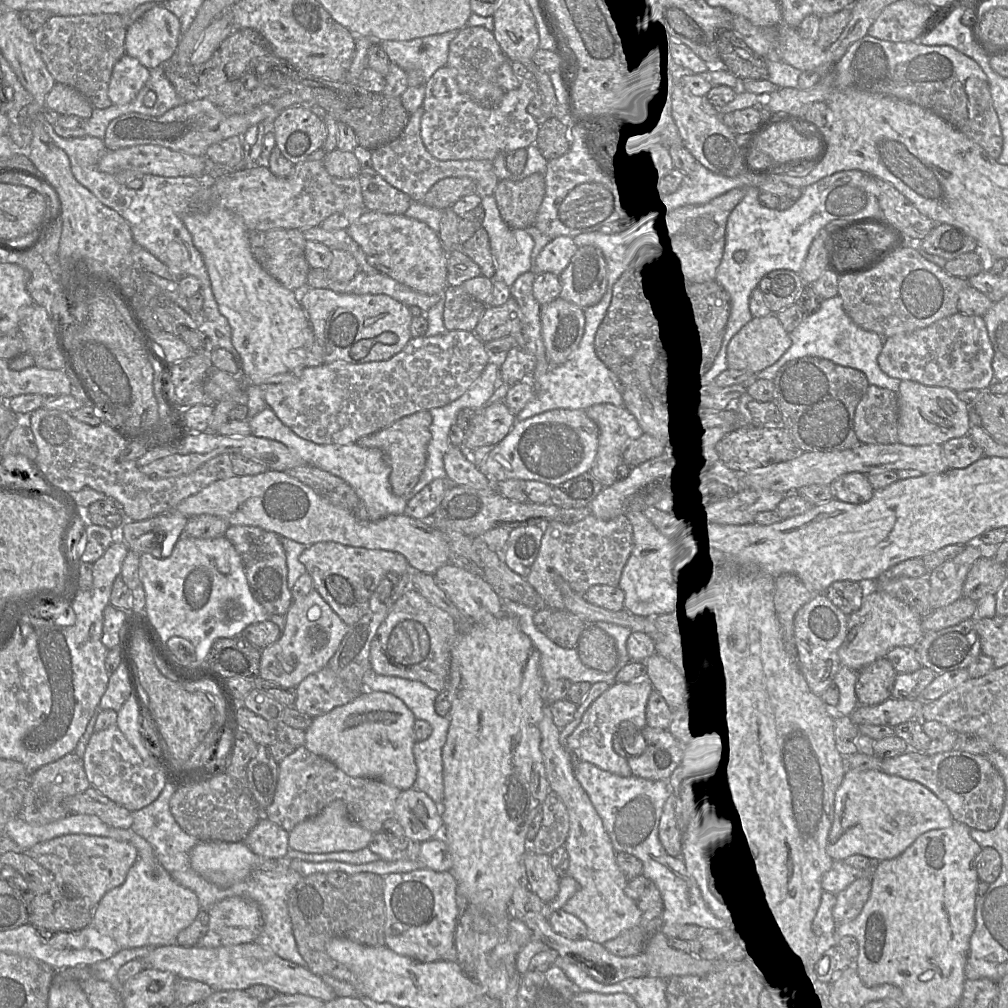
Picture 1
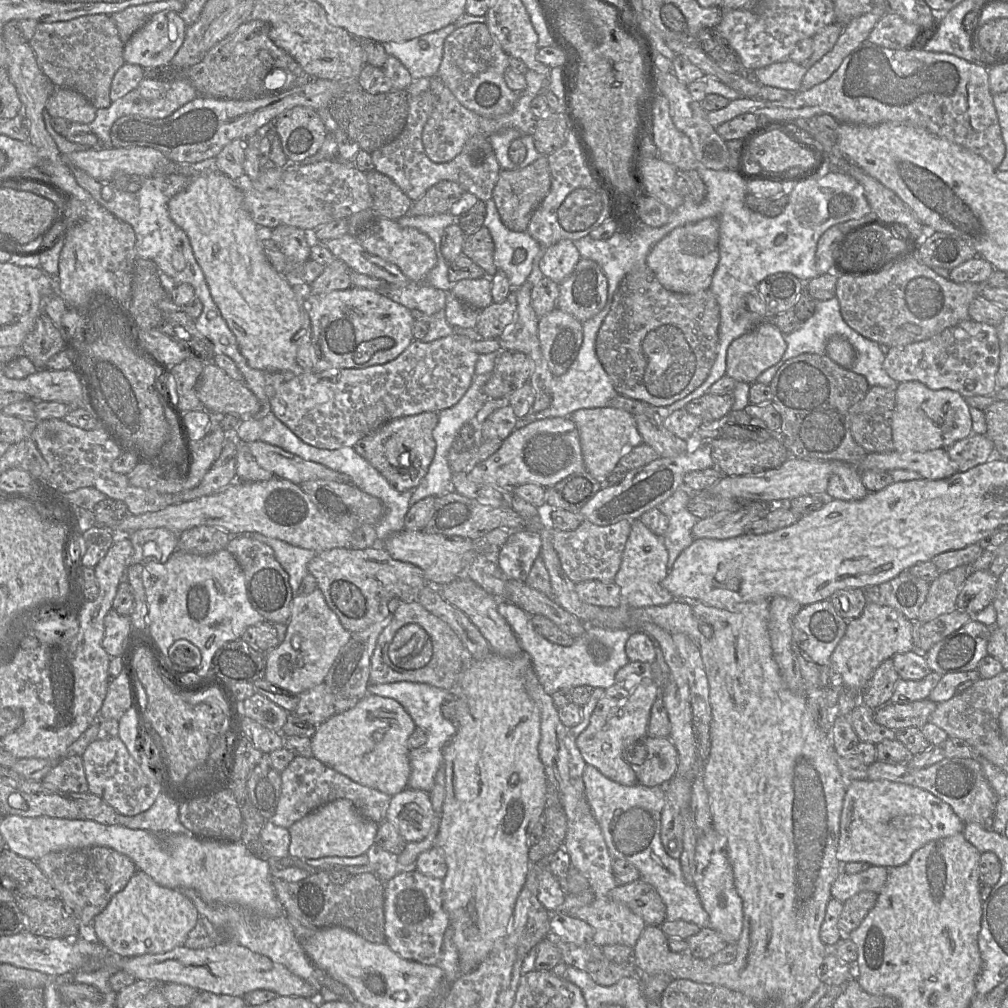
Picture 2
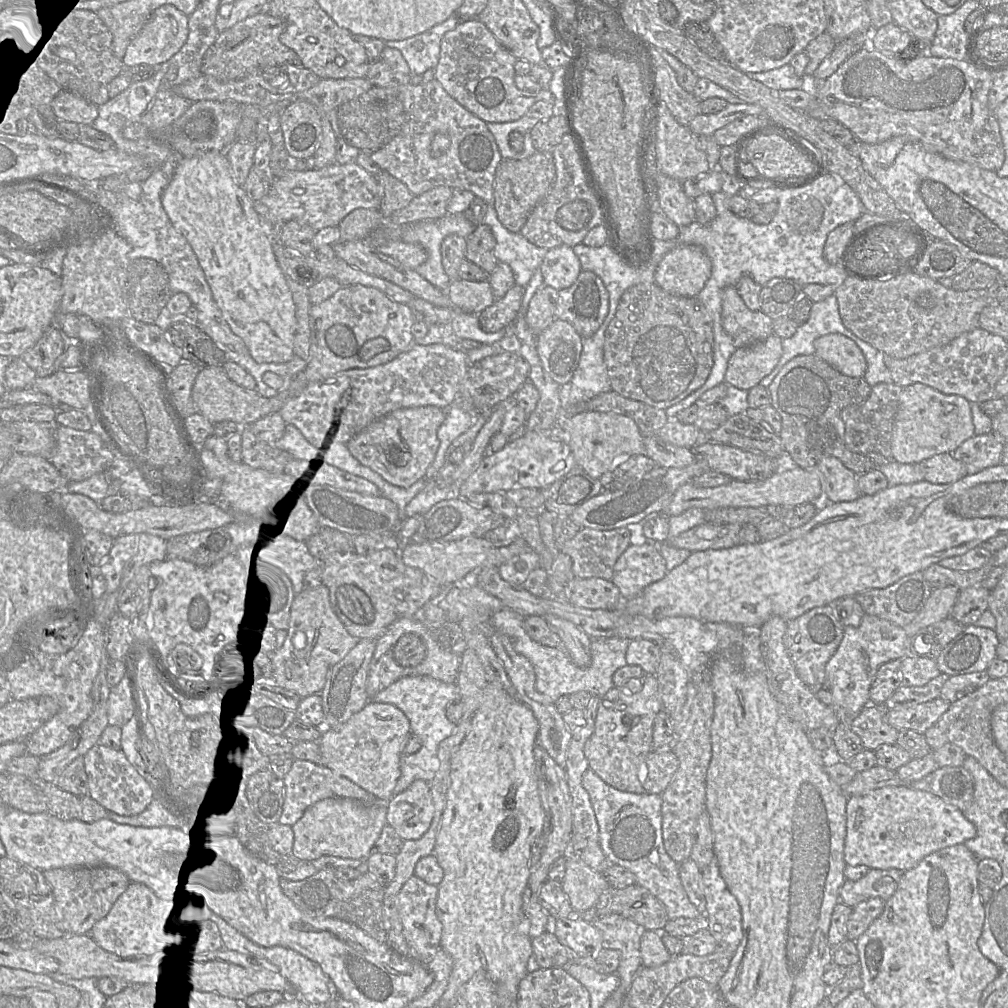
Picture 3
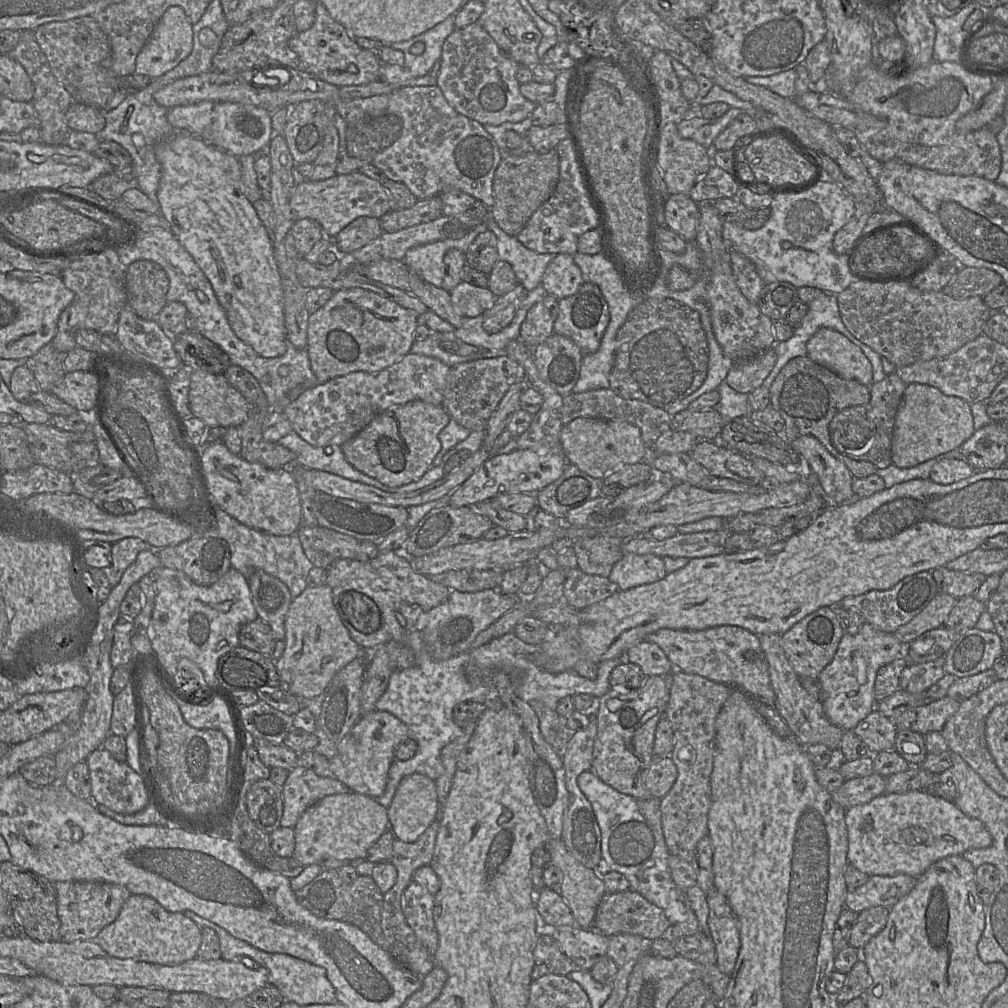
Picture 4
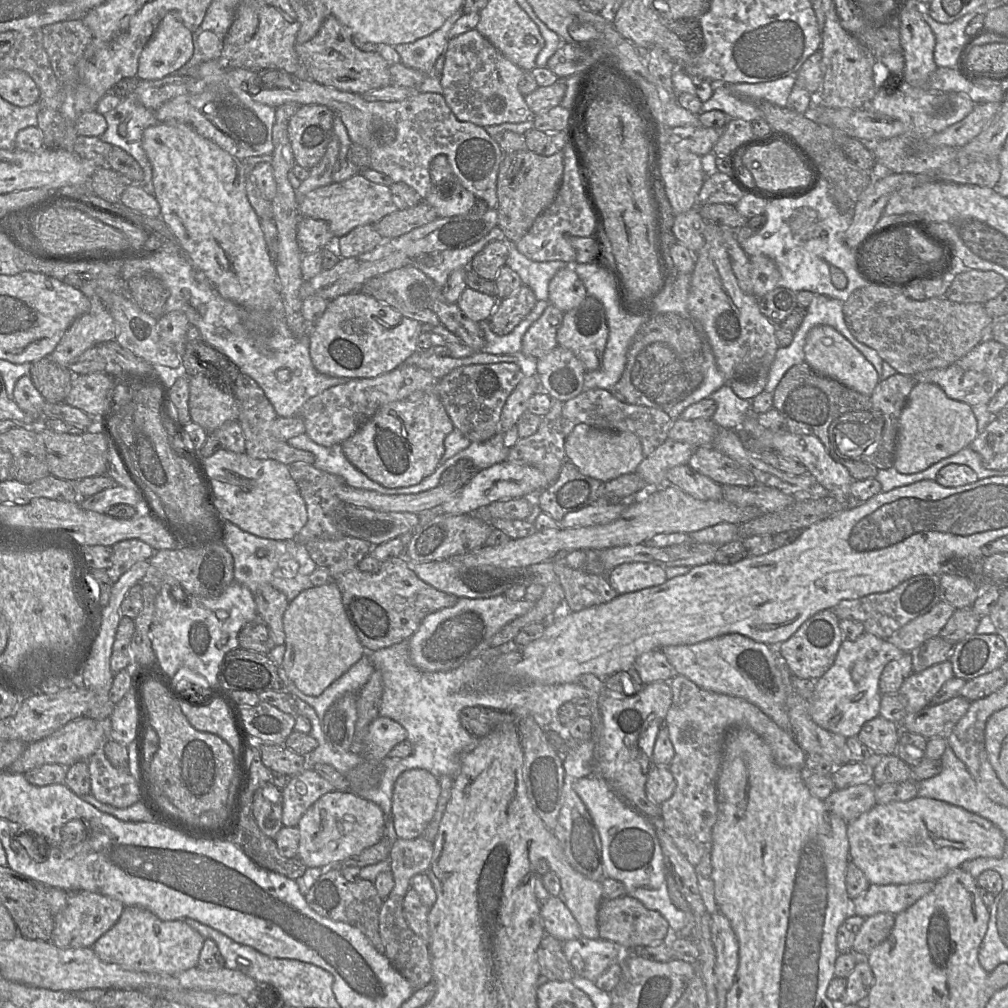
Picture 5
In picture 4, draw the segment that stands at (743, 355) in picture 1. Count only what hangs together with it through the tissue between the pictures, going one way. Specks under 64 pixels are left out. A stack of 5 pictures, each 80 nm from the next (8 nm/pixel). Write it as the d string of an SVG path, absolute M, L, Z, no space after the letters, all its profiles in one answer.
M772 347L754 357L735 361L725 380L737 392L750 394L763 385L776 360L777 354Z

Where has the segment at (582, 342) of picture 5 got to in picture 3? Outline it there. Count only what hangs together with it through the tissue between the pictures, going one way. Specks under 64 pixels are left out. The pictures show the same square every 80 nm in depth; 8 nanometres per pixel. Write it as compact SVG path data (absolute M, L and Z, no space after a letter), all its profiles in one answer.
M582 270L576 281L559 291L556 318L571 324L582 337L597 332L609 310L609 296L595 273Z

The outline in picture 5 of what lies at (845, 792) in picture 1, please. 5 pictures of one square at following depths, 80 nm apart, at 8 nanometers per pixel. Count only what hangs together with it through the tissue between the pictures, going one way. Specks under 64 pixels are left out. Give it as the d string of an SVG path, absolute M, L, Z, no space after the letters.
M916 796L908 801L892 802L888 804L875 804L872 809L861 814L858 818L847 823L847 835L849 840L850 861L853 862L866 876L871 884L909 884L920 881L937 881L950 870L960 867L966 860L979 857L1000 858L1004 853L1005 836L1002 831L991 821L979 816L976 813L947 803L942 800Z

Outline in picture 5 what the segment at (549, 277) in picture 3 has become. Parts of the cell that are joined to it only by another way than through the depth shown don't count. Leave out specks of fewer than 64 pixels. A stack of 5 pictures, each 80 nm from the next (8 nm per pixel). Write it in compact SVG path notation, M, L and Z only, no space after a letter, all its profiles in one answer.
M568 267L560 269L548 286L549 303L563 313L577 307L586 298L587 291L577 273Z

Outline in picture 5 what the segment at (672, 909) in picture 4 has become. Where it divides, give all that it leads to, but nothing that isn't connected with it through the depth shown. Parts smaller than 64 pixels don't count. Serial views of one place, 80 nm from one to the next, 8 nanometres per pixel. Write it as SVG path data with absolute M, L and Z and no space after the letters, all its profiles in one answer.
M596 772L594 775L574 781L573 789L586 805L599 832L602 845L602 859L605 876L619 880L626 889L626 895L639 900L646 908L658 911L668 922L671 936L685 925L685 912L677 908L670 899L666 881L664 856L656 834L654 821L636 810L609 787Z

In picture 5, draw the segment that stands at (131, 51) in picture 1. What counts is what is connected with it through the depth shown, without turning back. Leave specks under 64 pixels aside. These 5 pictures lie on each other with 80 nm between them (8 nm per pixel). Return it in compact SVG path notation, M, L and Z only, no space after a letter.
M168 12L139 56L137 77L159 80L173 75L194 53L192 32L181 21L179 12Z

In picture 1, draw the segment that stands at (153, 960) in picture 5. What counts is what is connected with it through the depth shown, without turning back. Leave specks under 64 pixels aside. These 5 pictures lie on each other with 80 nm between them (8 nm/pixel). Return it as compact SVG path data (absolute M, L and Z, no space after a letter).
M138 859L127 873L124 883L108 891L96 905L91 925L101 934L111 937L121 949L154 948L175 944L178 934L195 920L199 911L195 893L178 884L158 861Z

